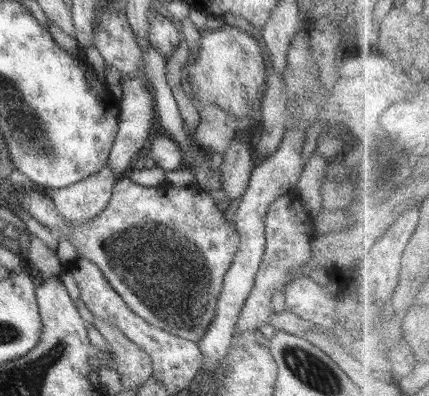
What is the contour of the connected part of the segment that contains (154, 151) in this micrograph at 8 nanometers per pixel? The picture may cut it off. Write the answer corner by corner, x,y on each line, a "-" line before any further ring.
165,131
155,134
149,140
145,153
155,160
156,166
165,171
179,170
182,168
181,147
173,141

